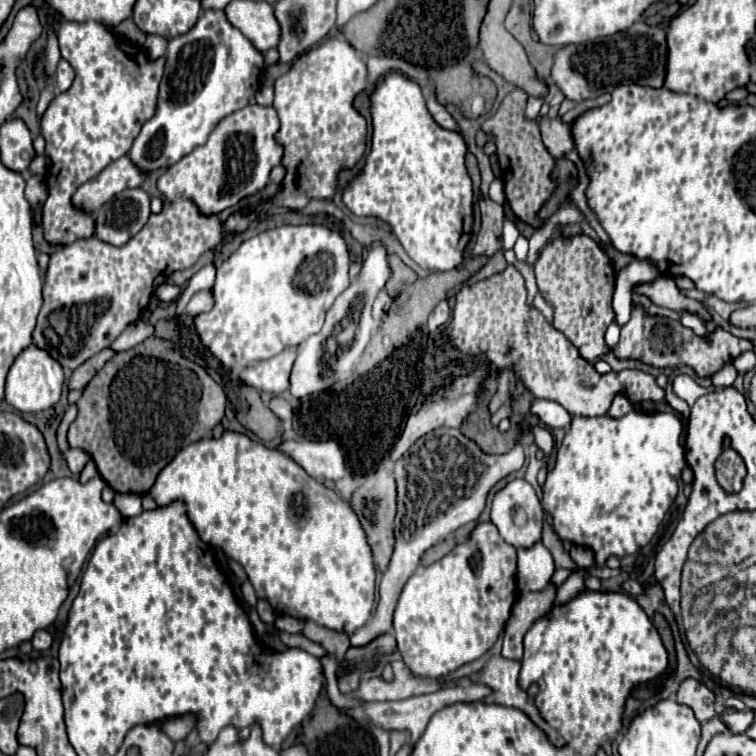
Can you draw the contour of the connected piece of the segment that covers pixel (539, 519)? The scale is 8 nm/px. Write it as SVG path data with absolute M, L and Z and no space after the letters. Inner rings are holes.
M513 479L513 481L509 481L493 497L491 521L499 529L501 537L507 543L511 543L513 547L517 547L517 549L519 547L531 547L533 543L537 543L541 539L541 531L543 531L543 509L541 509L541 503L539 503L539 497L537 497L535 489L525 479ZM519 511L523 511L525 521L517 521L517 513Z

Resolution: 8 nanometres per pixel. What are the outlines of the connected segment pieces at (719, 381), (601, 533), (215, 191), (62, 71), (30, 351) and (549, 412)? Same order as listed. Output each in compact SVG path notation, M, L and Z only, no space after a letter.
M729 363L729 365L725 365L717 375L713 375L711 381L713 381L715 387L731 387L733 381L735 381L735 377L737 377L737 371L735 371L735 367Z
M631 411L619 419L611 415L573 417L557 451L555 469L547 473L547 479L541 487L541 503L545 513L551 515L557 535L573 545L589 547L595 555L593 567L601 569L603 559L609 559L611 555L633 555L653 539L677 495L677 483L685 465L681 421L675 413Z
M257 103L227 115L213 129L205 145L195 147L159 177L159 191L169 201L179 197L195 201L205 215L237 205L243 197L263 189L269 181L269 171L281 163L281 145L273 139L277 127L279 119L273 107L261 107Z
M61 59L59 65L57 65L57 77L55 77L55 83L57 83L57 91L67 91L73 83L73 77L75 77L75 71L73 67Z
M31 343L25 351L21 351L17 355L17 359L13 361L13 365L11 365L9 373L7 373L5 401L9 405L13 405L15 409L23 411L23 413L45 411L45 409L53 407L59 401L63 381L65 381L63 367L57 363L57 359L53 359L47 351L43 351L35 343Z
M531 399L529 413L537 415L549 429L567 427L569 421L571 421L569 413L559 403L553 403L553 401L547 401L547 399Z

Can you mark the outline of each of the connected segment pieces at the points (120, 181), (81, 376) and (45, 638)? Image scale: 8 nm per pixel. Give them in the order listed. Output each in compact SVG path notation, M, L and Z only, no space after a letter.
M125 155L105 167L105 171L101 171L101 175L93 179L93 183L85 183L85 187L79 187L77 195L73 195L73 203L87 211L97 211L125 187L141 187L147 177L149 171L143 171Z
M105 349L105 351L99 351L97 355L93 355L93 359L87 359L81 367L77 367L77 371L71 373L69 389L83 389L83 387L93 379L93 375L95 375L113 355L115 355L115 351Z
M37 631L37 633L33 635L31 643L33 643L33 649L37 649L37 651L45 651L45 649L51 647L51 635L49 635L47 631Z

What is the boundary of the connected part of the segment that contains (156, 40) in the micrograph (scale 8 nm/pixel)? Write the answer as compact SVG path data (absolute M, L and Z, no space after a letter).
M147 35L147 45L149 45L149 57L157 59L165 53L167 47L167 39L159 37L159 35Z

